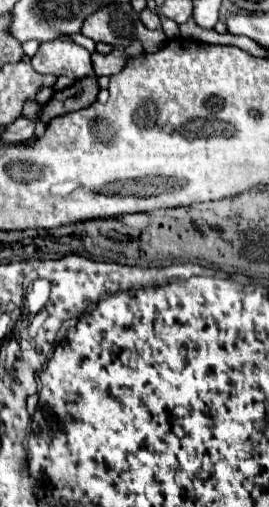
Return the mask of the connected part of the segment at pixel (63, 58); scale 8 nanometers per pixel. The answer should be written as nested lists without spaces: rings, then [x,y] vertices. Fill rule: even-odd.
[[[68,39],[40,43],[40,49],[32,57],[32,67],[38,73],[50,73],[56,77],[66,75],[70,79],[84,79],[94,75],[90,51]]]

